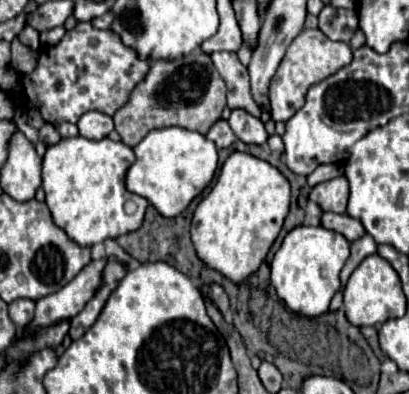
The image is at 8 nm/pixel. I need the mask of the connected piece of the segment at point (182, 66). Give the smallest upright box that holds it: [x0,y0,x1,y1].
[114,50,226,146]

